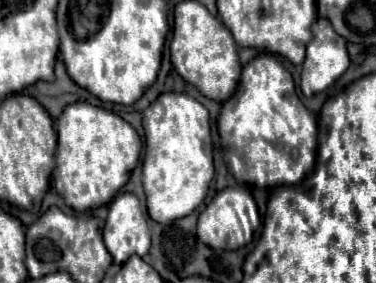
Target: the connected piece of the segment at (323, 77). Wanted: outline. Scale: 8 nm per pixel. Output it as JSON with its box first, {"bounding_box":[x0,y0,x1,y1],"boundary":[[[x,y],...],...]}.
{"bounding_box":[300,18,350,98],"boundary":[[[326,18],[312,24],[312,40],[306,48],[300,89],[306,98],[332,86],[350,66],[346,40],[334,32]]]}

